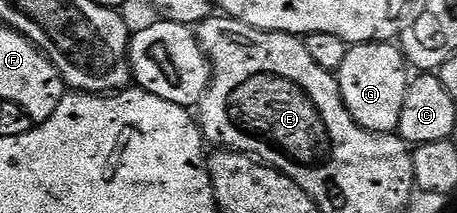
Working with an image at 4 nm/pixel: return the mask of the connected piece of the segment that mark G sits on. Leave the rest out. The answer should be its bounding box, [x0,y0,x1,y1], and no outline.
[336,42,408,135]

